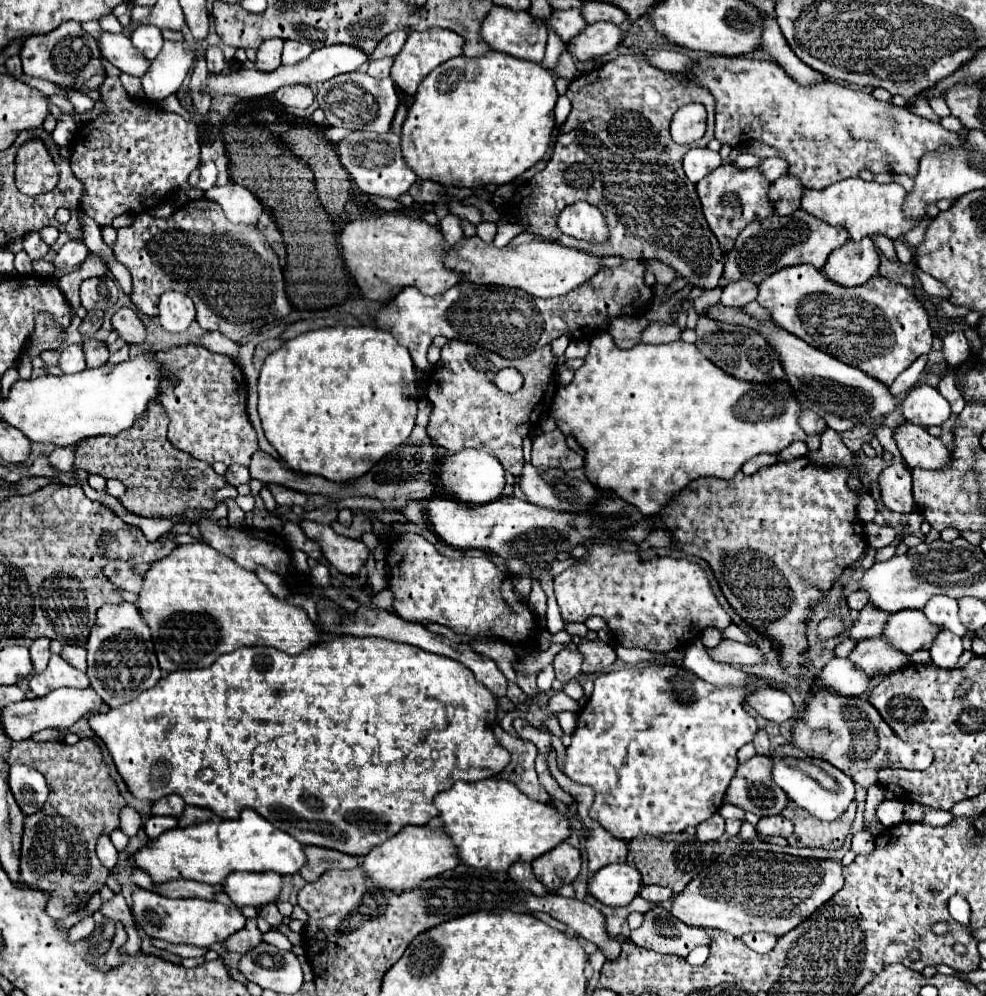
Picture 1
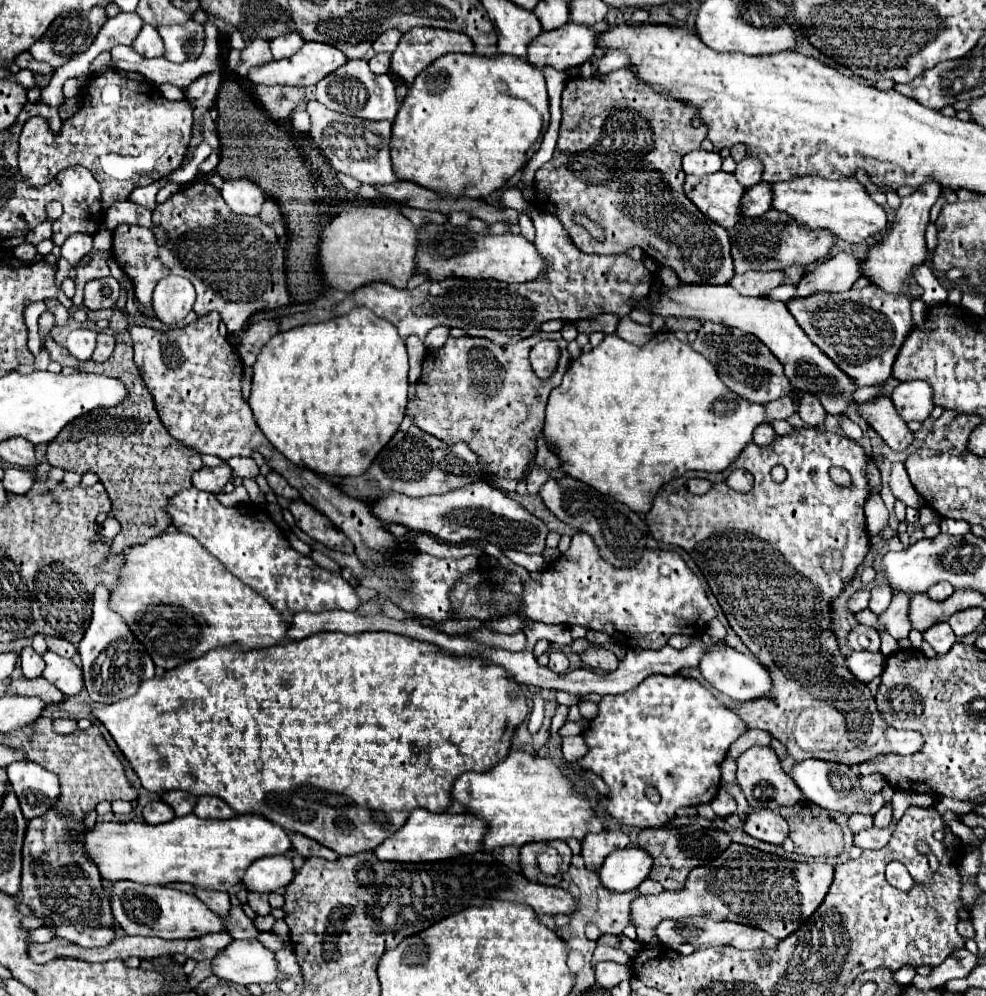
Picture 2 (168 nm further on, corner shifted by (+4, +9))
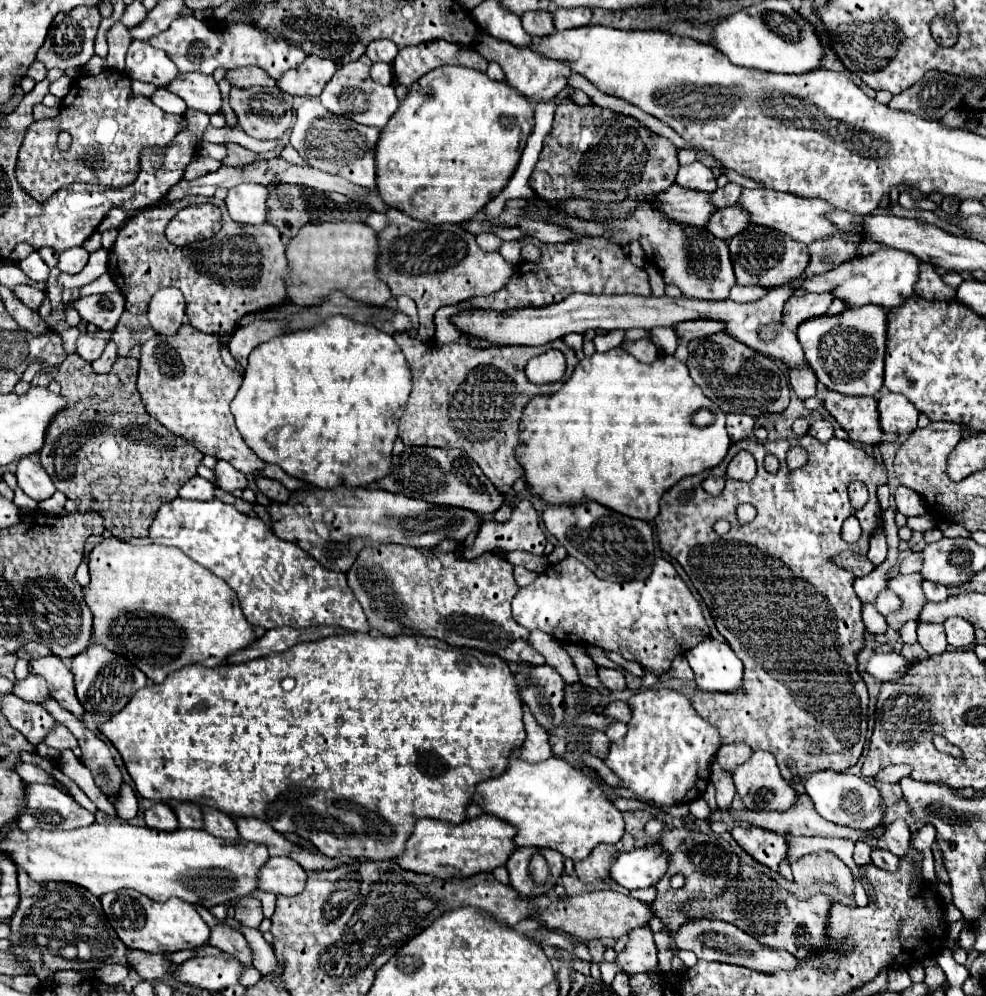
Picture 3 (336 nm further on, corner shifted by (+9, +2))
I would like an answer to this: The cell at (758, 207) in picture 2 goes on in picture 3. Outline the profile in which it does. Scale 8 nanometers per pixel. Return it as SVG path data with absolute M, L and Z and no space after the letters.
M732 205L732 207L724 207L718 209L712 217L712 221L708 221L706 229L720 239L730 239L736 233L740 233L744 227L748 225L748 213L740 207L740 205Z

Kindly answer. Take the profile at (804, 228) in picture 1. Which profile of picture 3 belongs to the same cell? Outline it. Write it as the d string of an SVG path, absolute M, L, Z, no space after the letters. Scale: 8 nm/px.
M748 225L742 233L734 235L728 241L730 259L736 273L736 283L740 285L762 285L762 287L776 287L784 285L796 277L800 277L810 261L808 247L792 241L788 235L762 227L762 225Z

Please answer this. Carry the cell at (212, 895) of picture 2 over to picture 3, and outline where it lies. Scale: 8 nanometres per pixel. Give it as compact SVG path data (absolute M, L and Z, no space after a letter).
M218 925L212 929L208 943L218 947L220 951L234 955L238 961L244 961L244 965L252 965L252 949L248 947L244 935L238 929L232 929L228 925Z

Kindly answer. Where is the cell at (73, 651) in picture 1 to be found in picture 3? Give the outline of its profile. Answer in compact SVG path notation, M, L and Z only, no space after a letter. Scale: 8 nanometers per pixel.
M26 643L26 645L22 645L22 647L16 651L16 655L18 655L20 659L30 661L30 659L46 657L46 655L52 655L52 653L50 653L50 649L48 649L46 645L42 645L42 643Z

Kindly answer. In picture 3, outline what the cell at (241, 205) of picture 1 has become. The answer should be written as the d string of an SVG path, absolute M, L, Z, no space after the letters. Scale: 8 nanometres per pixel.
M242 183L228 191L228 213L236 223L260 225L266 221L268 189L256 183Z

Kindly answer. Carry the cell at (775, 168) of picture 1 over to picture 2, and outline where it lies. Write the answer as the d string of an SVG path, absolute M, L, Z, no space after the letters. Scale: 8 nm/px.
M745 158L737 164L737 180L745 186L745 188L751 188L755 186L757 182L761 182L761 174L763 174L763 166L761 162L757 162L757 158Z

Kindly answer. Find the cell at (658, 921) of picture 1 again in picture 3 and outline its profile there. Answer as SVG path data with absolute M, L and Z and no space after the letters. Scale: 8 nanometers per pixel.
M694 921L694 923L684 923L676 933L672 933L676 937L678 949L690 949L696 953L698 959L706 959L706 961L722 961L722 963L730 963L730 965L740 965L740 967L748 967L760 973L776 973L780 969L796 969L798 961L792 953L788 953L786 949L774 949L774 947L766 947L760 945L756 939L752 939L750 935L746 935L742 929L738 929L736 925L730 925L726 921Z

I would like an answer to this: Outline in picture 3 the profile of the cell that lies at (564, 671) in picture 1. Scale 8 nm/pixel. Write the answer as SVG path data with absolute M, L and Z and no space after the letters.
M540 665L526 673L526 683L520 691L522 703L530 707L530 713L548 733L556 731L566 717L564 679L550 665Z

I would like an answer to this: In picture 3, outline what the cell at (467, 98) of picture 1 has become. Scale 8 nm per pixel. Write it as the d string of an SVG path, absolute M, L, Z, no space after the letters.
M444 65L438 67L434 71L430 71L428 75L420 77L408 91L406 99L400 103L398 113L392 115L392 119L388 121L388 125L382 129L382 135L376 143L376 189L382 197L382 201L386 201L388 207L400 209L406 215L410 215L412 219L420 219L420 221L430 221L434 225L438 223L468 223L474 219L474 215L486 207L488 201L492 201L510 181L528 135L532 133L532 119L534 119L534 105L528 103L526 97L522 97L516 89L512 89L506 81L492 81L486 77L486 73L480 73L476 69L468 69L468 67L456 67L456 65Z

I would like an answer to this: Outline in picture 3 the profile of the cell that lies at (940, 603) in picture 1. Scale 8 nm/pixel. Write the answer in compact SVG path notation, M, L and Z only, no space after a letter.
M924 581L924 593L928 601L946 601L948 599L948 589L944 585L936 585L932 581Z

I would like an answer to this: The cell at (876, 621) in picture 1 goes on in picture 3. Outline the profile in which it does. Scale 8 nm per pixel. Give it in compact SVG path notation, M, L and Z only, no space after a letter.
M890 589L882 591L874 603L874 607L882 613L882 615L890 615L896 613L900 609L900 597L896 597L896 593L892 593Z

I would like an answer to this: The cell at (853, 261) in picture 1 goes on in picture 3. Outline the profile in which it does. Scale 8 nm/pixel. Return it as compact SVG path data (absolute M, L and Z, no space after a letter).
M808 293L806 297L796 297L792 295L786 305L784 305L784 313L782 313L782 321L788 329L796 331L800 323L804 323L806 319L812 317L820 317L828 311L828 305L832 303L832 295L824 293L824 295L816 295L816 293Z

